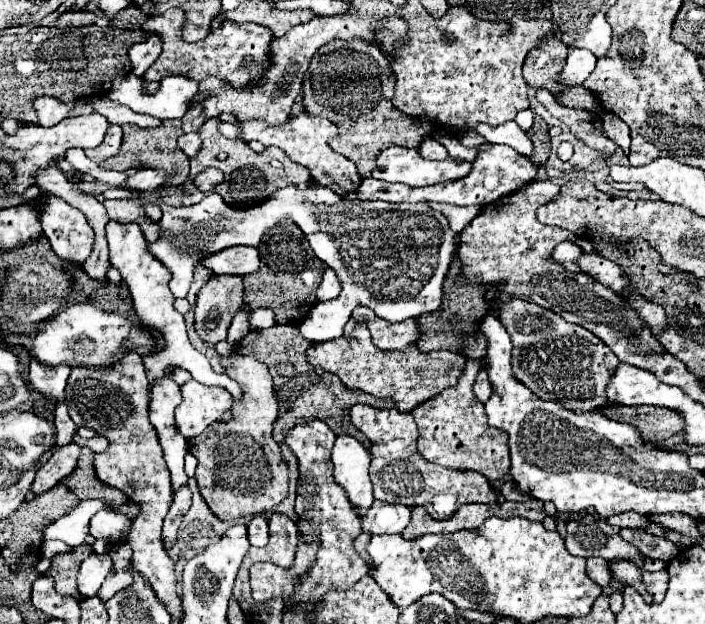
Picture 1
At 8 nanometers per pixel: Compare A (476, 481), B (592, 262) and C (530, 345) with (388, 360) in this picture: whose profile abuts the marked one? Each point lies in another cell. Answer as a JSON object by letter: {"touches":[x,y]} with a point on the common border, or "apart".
{"A":{"touches":[402,412]},"B":"apart","C":"apart"}

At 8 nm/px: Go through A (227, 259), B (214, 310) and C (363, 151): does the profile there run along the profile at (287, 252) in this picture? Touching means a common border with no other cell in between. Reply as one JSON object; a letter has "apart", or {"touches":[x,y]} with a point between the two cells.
{"A":{"touches":[259,264]},"B":{"touches":[243,289]},"C":"apart"}

